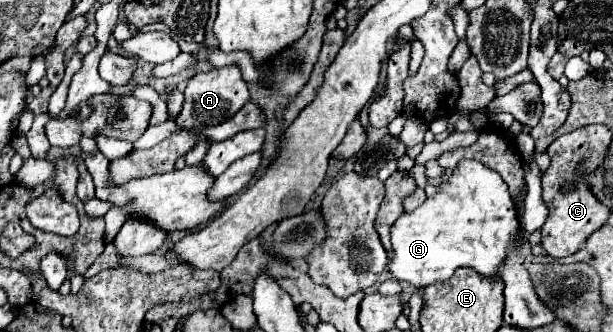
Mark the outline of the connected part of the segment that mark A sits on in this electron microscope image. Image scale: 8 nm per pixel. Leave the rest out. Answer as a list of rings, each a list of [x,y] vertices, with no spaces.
[[[228,65],[228,67],[214,67],[208,73],[196,73],[186,89],[184,89],[184,109],[180,113],[180,117],[176,119],[176,123],[182,129],[198,129],[198,127],[210,127],[210,125],[218,125],[224,123],[226,119],[230,119],[230,115],[234,115],[236,111],[240,111],[246,103],[250,101],[250,91],[246,81],[242,79],[240,67],[236,65]]]

